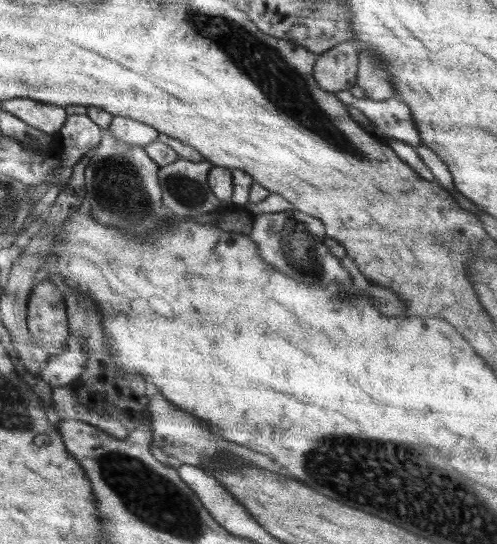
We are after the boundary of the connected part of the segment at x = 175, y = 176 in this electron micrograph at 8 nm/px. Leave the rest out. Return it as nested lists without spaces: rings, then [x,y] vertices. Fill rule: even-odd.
[[[180,157],[173,164],[160,167],[158,181],[161,185],[162,203],[175,215],[183,218],[210,214],[220,206],[220,201],[213,196],[208,176],[213,164],[208,160],[187,160]]]

